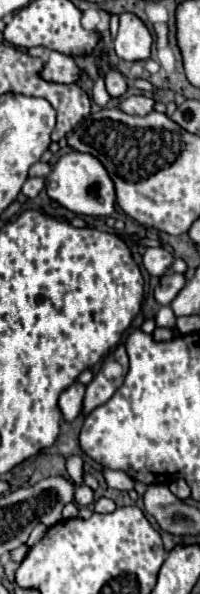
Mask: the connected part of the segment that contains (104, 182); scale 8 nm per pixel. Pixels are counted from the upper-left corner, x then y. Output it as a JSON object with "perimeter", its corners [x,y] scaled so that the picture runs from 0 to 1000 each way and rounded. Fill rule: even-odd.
{"perimeter":[[[350,254],[280,271],[260,291],[230,298],[230,325],[250,335],[290,338],[310,348],[390,362],[460,362],[460,365],[550,362],[580,342],[560,301],[500,278],[500,271],[480,271],[480,264],[440,258],[380,258],[380,254]],[[490,332],[510,332],[510,338],[490,338]]]}

